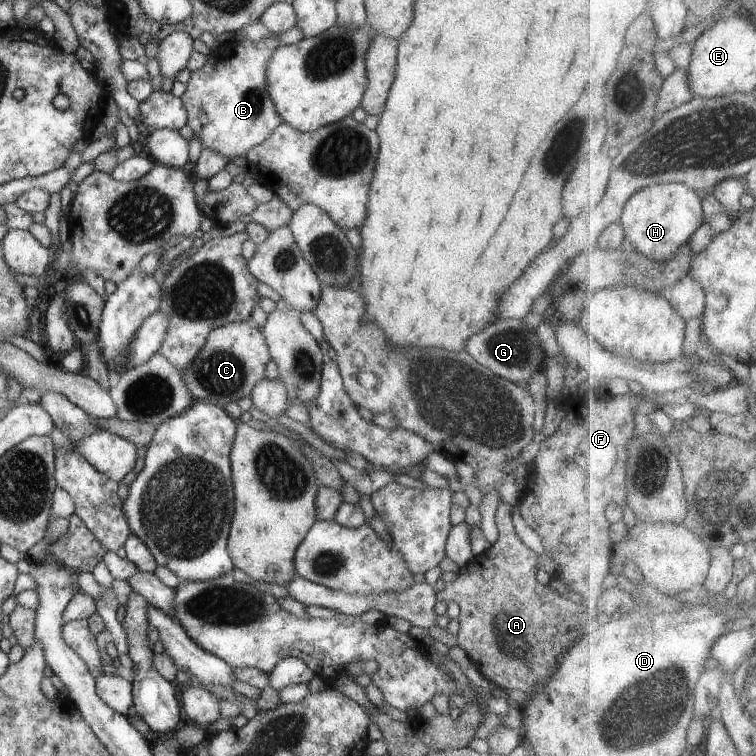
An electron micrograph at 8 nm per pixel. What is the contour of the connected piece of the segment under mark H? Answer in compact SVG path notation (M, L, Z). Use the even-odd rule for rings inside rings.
M666 183L637 192L628 201L621 222L629 245L648 258L667 263L678 256L683 246L688 245L706 218L704 202L696 190L684 183Z

